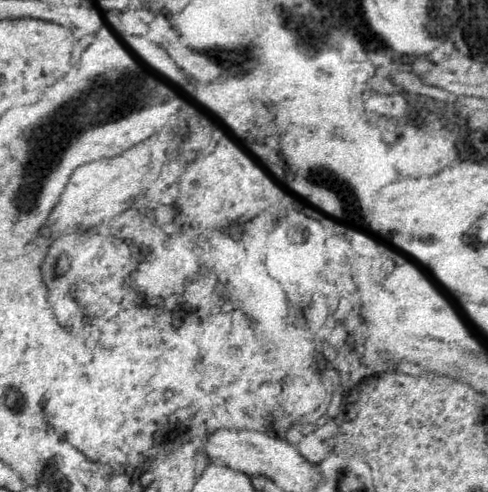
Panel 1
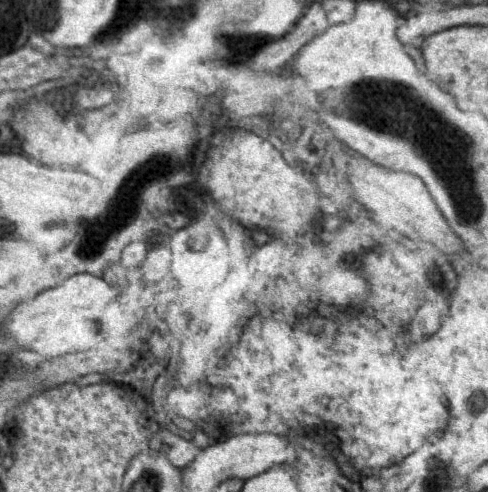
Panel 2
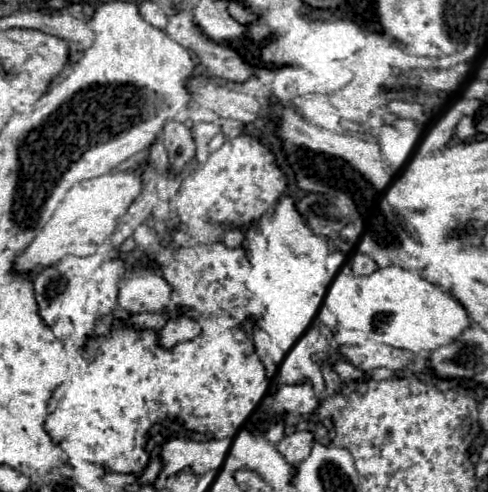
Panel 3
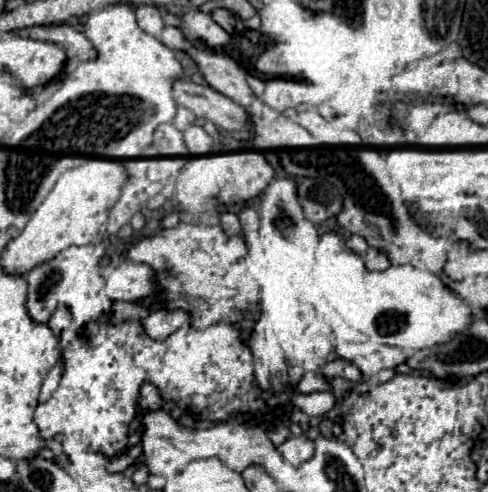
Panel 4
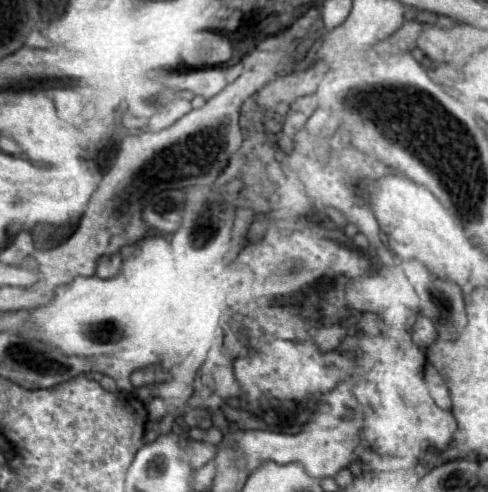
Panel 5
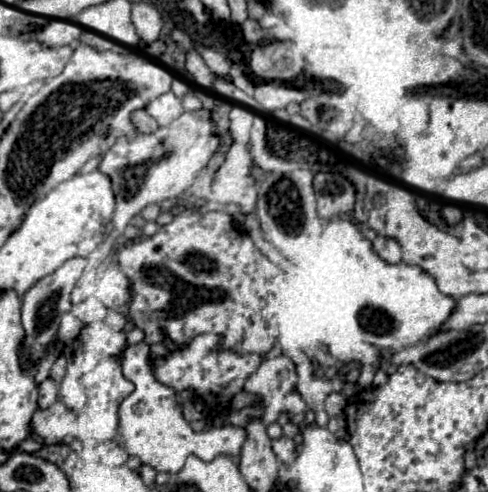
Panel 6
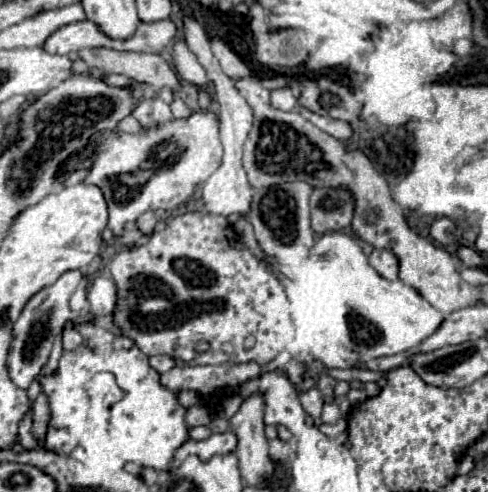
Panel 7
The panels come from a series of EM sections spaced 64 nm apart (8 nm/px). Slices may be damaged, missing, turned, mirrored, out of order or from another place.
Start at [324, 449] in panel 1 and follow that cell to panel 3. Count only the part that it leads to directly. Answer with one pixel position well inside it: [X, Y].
[296, 448]

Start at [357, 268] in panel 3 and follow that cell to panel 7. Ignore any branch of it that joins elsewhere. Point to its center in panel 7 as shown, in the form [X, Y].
[385, 262]

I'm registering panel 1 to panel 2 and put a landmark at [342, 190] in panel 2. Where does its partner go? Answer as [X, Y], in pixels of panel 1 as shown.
[154, 180]

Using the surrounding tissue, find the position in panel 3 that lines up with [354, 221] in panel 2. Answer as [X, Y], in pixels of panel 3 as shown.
[137, 224]

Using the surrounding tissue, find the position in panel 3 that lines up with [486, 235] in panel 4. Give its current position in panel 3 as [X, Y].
[476, 241]

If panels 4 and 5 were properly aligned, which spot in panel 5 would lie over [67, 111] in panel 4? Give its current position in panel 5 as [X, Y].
[420, 98]

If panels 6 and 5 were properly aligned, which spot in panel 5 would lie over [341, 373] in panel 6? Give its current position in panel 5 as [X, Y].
[149, 380]

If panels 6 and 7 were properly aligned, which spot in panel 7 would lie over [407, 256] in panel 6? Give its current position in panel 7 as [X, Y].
[401, 271]

